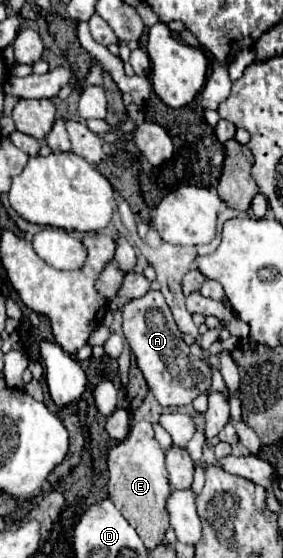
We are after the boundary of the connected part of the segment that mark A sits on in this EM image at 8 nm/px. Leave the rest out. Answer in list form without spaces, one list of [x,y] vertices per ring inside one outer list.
[[[149,290],[141,298],[131,298],[125,306],[121,306],[121,314],[123,332],[133,354],[137,356],[137,366],[163,408],[189,406],[201,392],[209,390],[211,370],[203,360],[195,358],[183,342],[183,334],[179,332],[161,290]]]

